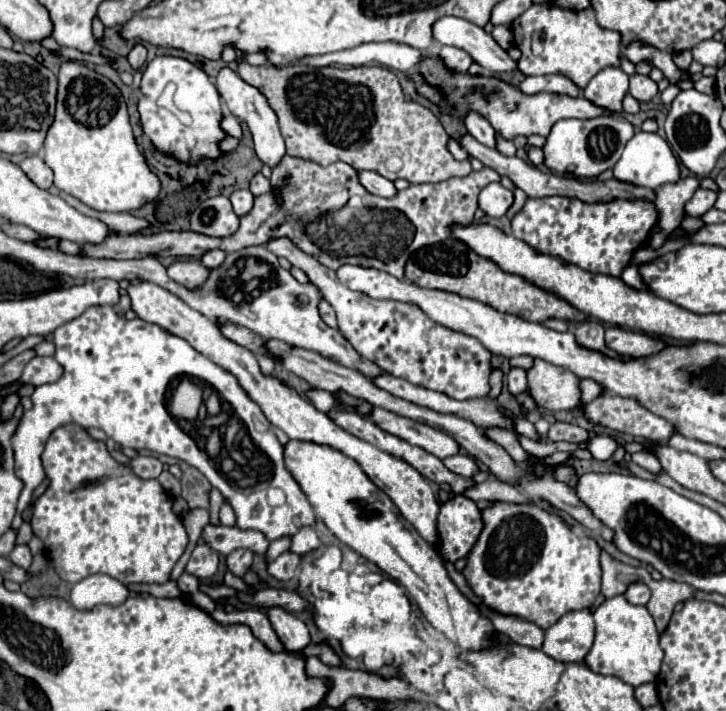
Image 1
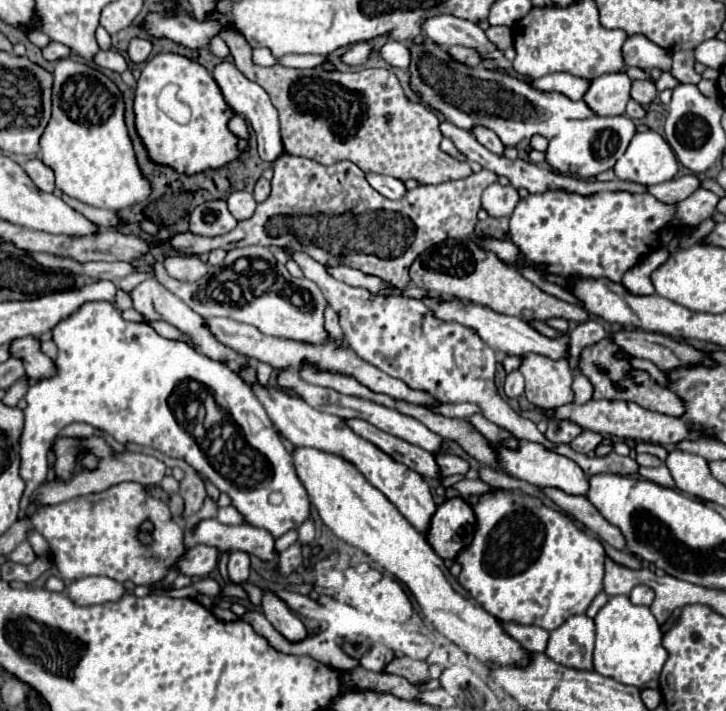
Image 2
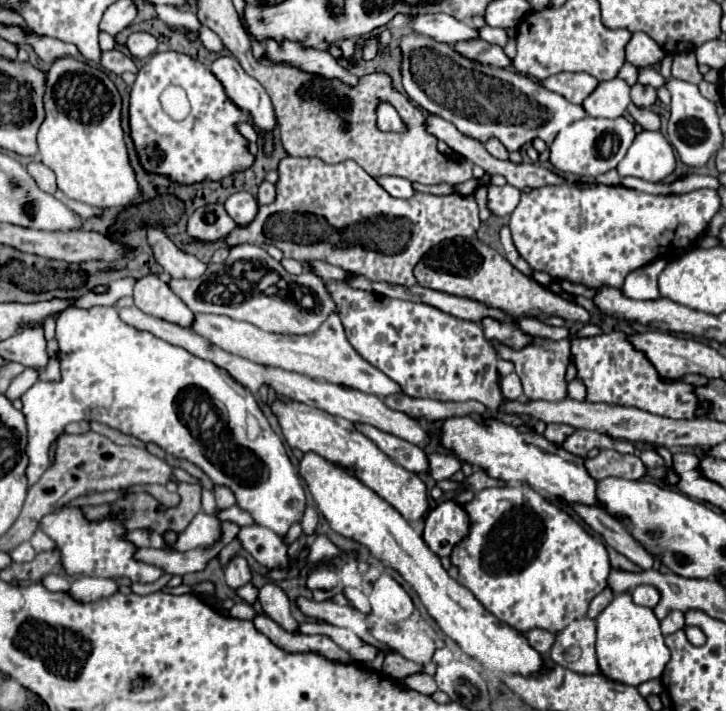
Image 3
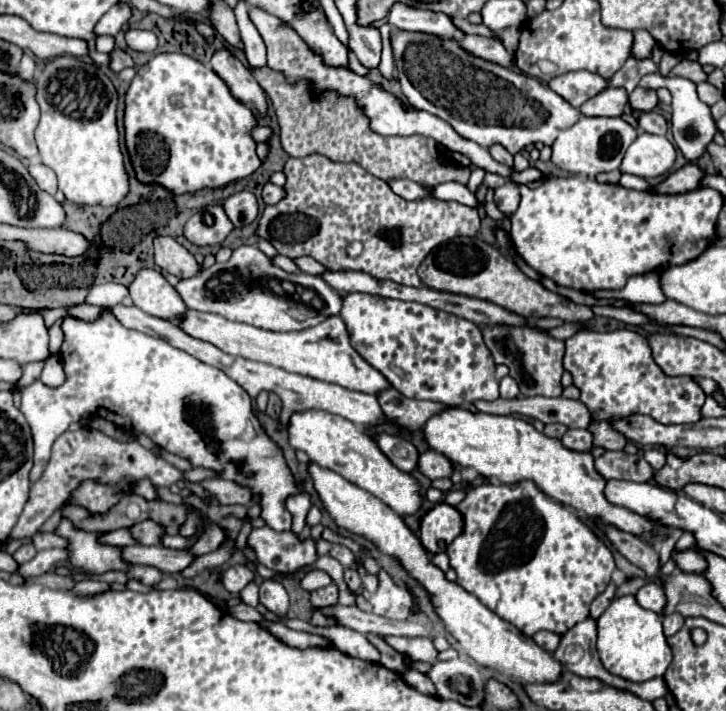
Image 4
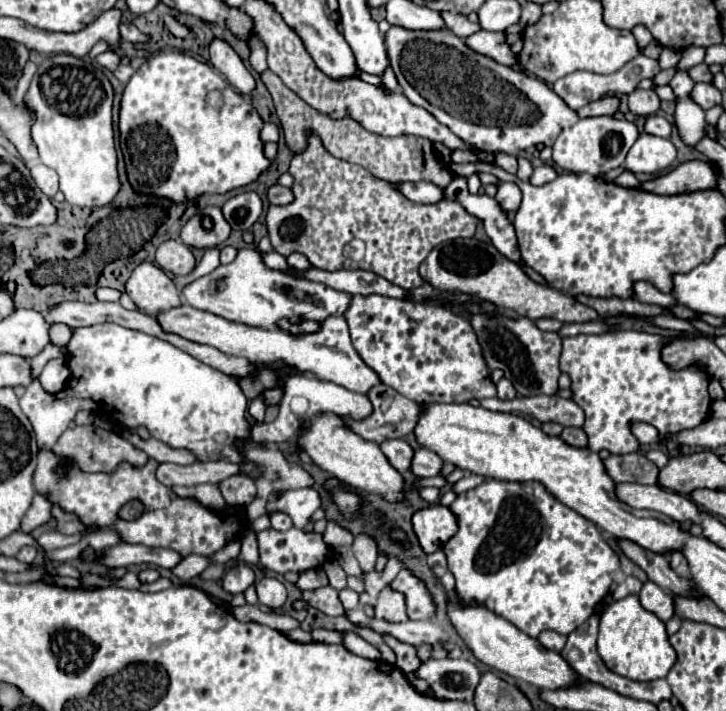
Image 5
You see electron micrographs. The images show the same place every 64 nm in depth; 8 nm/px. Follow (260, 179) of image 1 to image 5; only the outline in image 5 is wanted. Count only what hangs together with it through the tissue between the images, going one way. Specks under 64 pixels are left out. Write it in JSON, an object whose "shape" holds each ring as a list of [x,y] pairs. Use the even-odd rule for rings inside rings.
{"shape":[[[272,186],[268,190],[268,200],[270,204],[276,204],[276,206],[286,206],[286,204],[292,204],[294,202],[294,194],[290,188],[284,188],[284,186]]]}

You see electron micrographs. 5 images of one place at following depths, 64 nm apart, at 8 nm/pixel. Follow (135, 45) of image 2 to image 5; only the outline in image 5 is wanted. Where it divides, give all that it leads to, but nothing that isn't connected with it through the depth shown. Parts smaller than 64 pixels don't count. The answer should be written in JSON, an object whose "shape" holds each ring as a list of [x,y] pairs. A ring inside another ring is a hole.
{"shape":[[[120,24],[120,36],[122,36],[122,40],[134,42],[134,44],[144,40],[144,34],[134,24]]]}

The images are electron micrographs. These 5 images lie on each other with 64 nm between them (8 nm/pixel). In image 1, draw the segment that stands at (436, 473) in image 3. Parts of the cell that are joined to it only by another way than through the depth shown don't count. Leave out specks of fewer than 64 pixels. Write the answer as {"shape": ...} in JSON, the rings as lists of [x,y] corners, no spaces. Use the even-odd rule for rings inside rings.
{"shape":[[[456,454],[456,456],[444,458],[442,462],[444,462],[444,466],[446,466],[450,472],[454,472],[454,474],[458,474],[458,476],[464,476],[464,478],[470,478],[470,476],[474,476],[474,474],[478,472],[476,462],[474,462],[470,456],[466,456],[466,454]]]}

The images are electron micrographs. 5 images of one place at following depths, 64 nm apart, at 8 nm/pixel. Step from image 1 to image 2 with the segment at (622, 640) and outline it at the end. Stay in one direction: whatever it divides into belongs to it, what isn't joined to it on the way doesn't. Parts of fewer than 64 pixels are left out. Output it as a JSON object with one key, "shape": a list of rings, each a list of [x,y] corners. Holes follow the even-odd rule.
{"shape":[[[612,596],[596,614],[594,670],[622,684],[642,688],[648,680],[658,680],[668,652],[662,646],[662,630],[648,606],[636,606],[628,596]]]}

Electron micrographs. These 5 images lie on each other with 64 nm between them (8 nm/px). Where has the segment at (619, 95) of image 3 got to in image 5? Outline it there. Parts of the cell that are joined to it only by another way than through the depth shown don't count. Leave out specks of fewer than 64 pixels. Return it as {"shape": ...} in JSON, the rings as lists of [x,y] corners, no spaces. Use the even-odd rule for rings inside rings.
{"shape":[[[606,96],[604,100],[596,100],[586,104],[584,108],[578,110],[578,118],[588,118],[588,116],[612,116],[618,110],[618,98],[616,96]]]}

